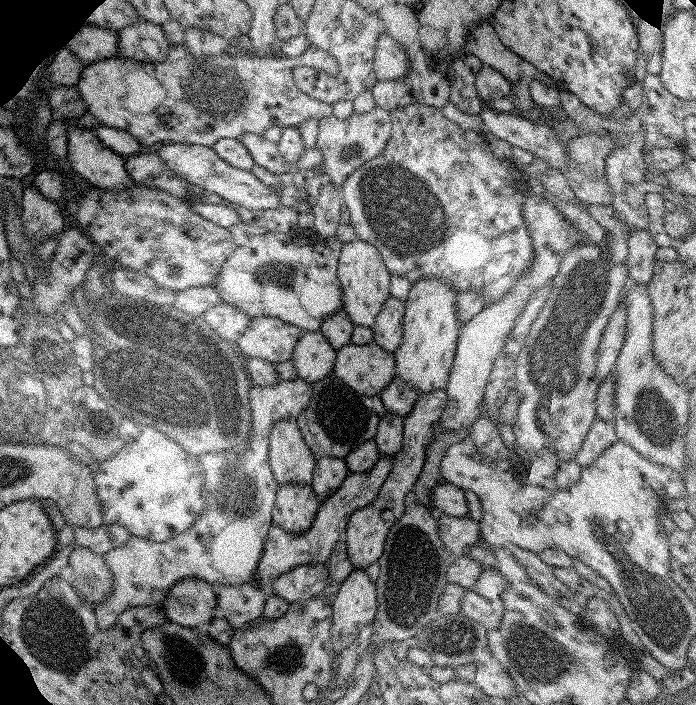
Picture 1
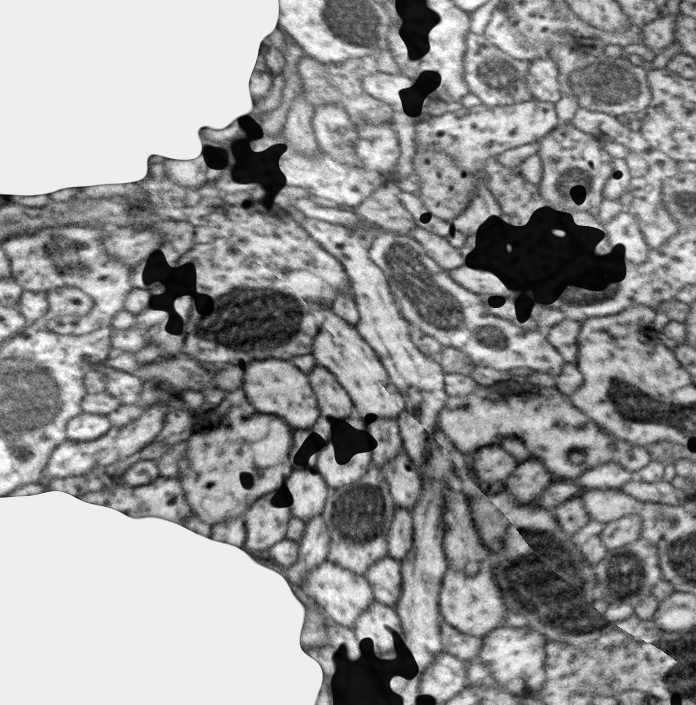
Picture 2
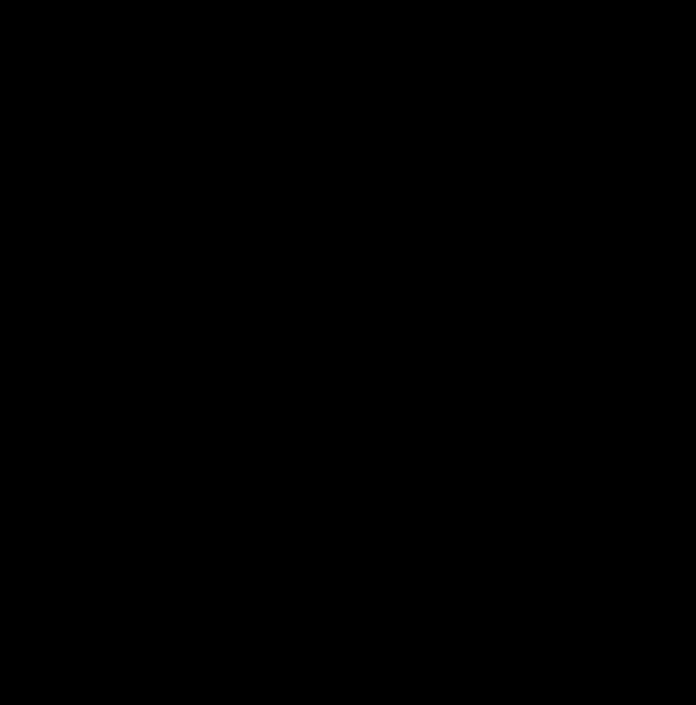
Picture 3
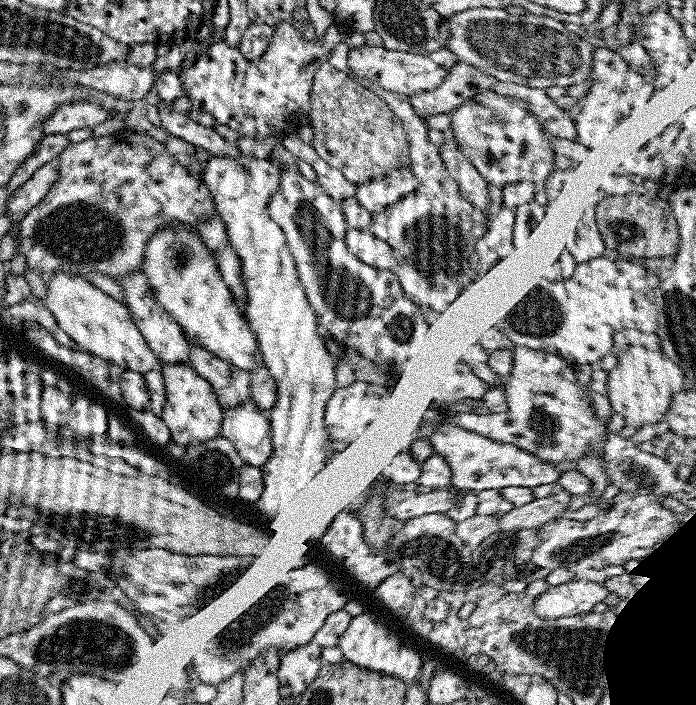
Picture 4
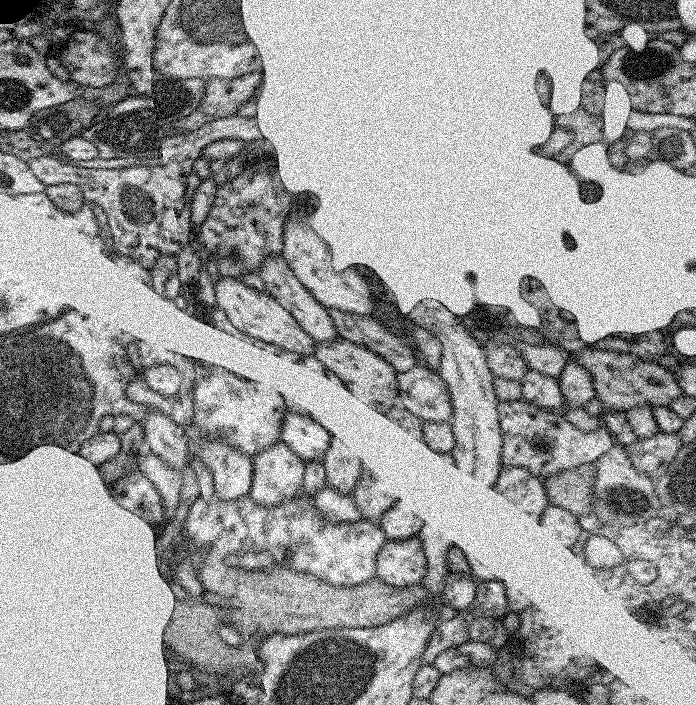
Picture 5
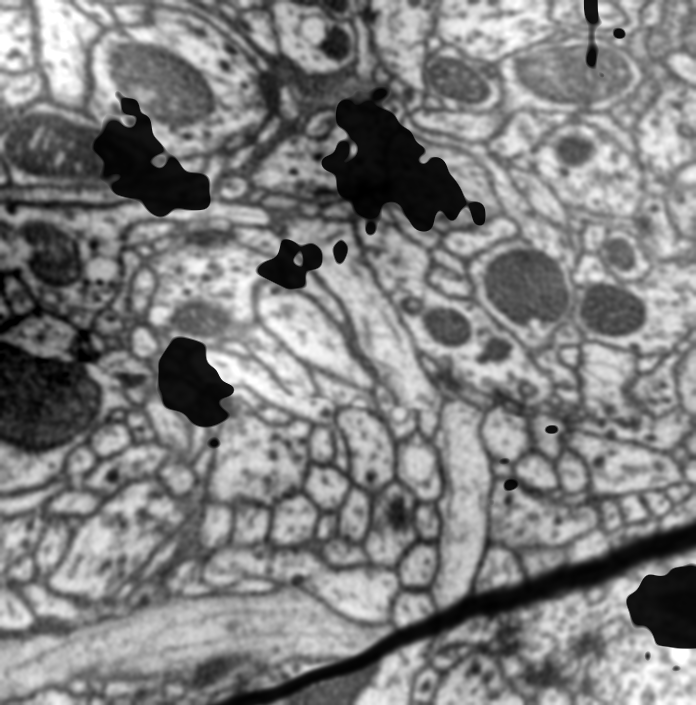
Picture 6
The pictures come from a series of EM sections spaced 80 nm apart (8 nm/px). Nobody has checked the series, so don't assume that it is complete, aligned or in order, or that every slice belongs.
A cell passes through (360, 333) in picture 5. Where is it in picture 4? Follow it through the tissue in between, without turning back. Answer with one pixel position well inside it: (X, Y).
(231, 388)

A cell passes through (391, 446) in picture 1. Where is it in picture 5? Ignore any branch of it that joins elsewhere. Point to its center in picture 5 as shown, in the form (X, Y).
(423, 394)

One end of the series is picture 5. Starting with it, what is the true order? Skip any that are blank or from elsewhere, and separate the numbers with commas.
5, 6, 4, 2, 1

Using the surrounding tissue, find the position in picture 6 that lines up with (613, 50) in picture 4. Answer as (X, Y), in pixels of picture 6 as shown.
(651, 55)

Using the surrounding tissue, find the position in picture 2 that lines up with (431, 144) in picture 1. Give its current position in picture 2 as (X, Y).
(222, 265)

